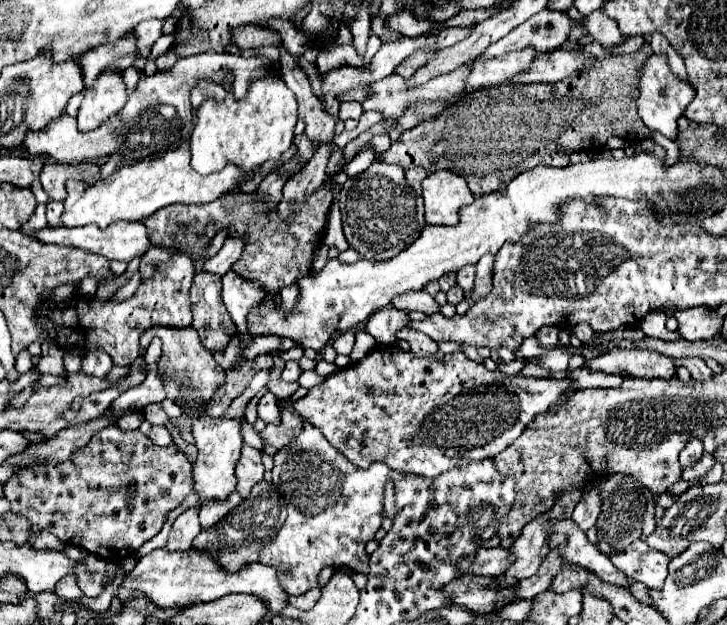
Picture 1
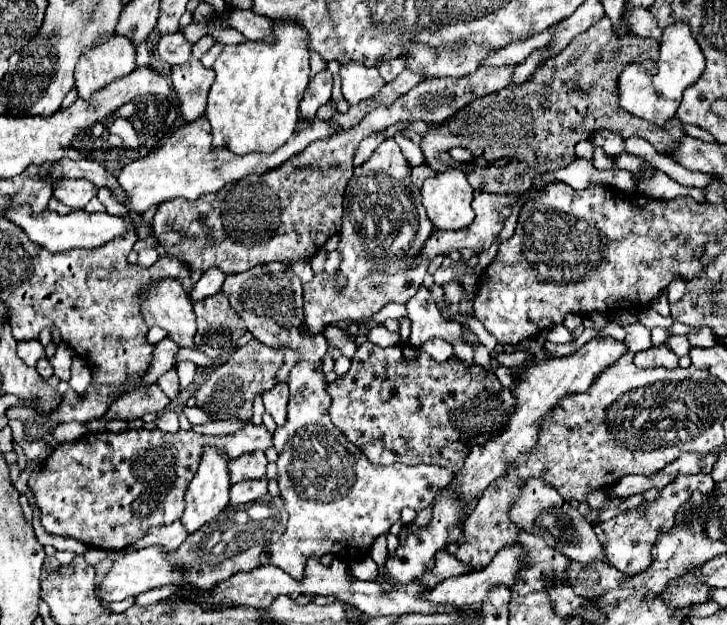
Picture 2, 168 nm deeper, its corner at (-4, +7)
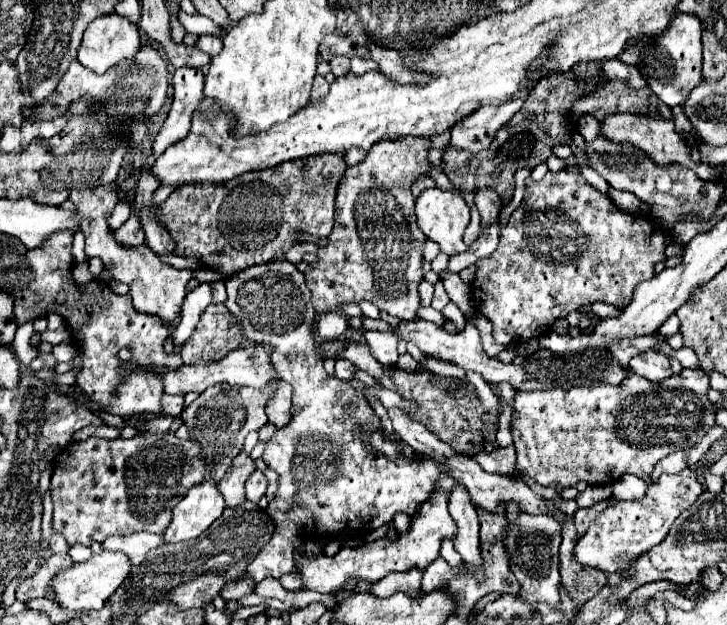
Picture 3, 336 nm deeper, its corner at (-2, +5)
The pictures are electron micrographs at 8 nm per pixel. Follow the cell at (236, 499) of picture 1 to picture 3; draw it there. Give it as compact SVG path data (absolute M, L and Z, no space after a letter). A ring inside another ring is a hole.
M255 469L253 475L249 475L249 479L245 483L247 501L259 503L259 499L265 495L265 491L267 491L267 479L265 479L265 475L259 469Z

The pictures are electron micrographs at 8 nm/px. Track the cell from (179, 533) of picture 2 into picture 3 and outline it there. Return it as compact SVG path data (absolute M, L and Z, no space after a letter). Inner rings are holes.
M133 533L133 535L119 535L119 551L123 551L129 557L131 565L141 563L145 559L145 553L153 547L159 547L163 543L161 535L149 535L149 533Z

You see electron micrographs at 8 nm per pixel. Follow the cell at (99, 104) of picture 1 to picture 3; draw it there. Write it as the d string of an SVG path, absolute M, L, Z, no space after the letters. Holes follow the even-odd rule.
M109 13L109 15L101 15L97 21L93 21L83 35L81 47L79 47L79 61L95 71L95 73L105 73L107 69L111 69L113 65L117 65L123 59L133 59L133 55L139 51L141 47L141 33L139 27L135 23L131 23L127 17L121 17L117 13Z

